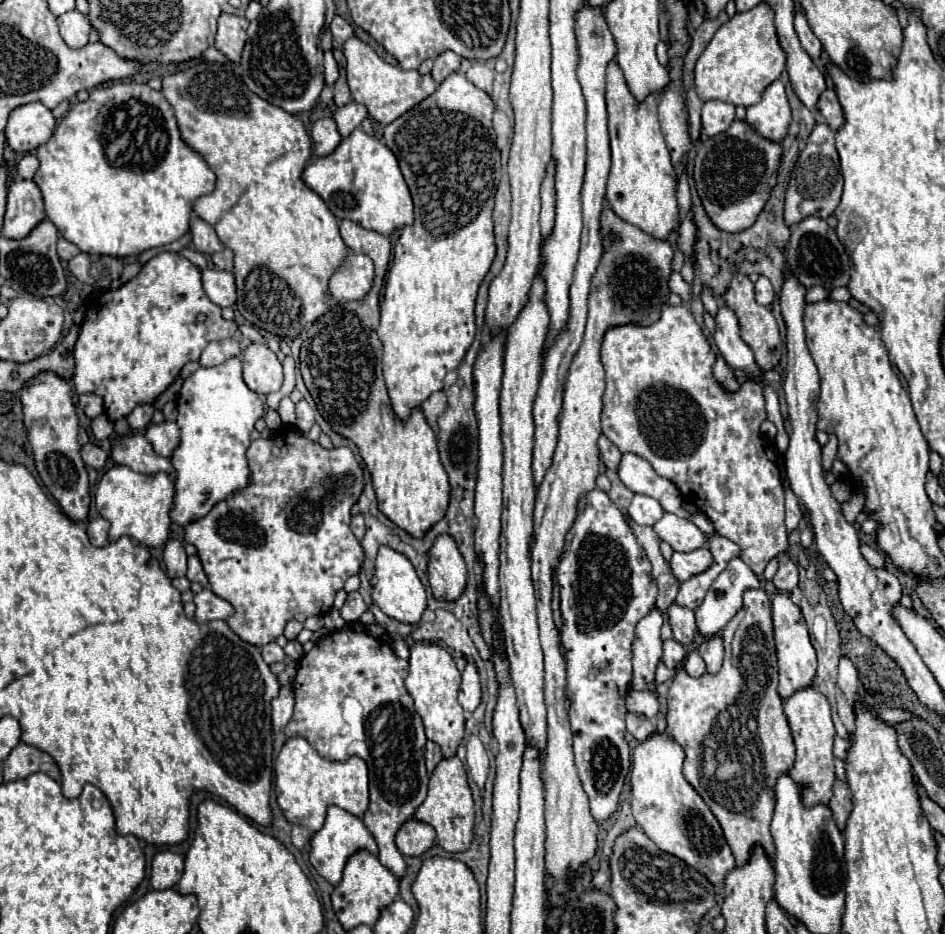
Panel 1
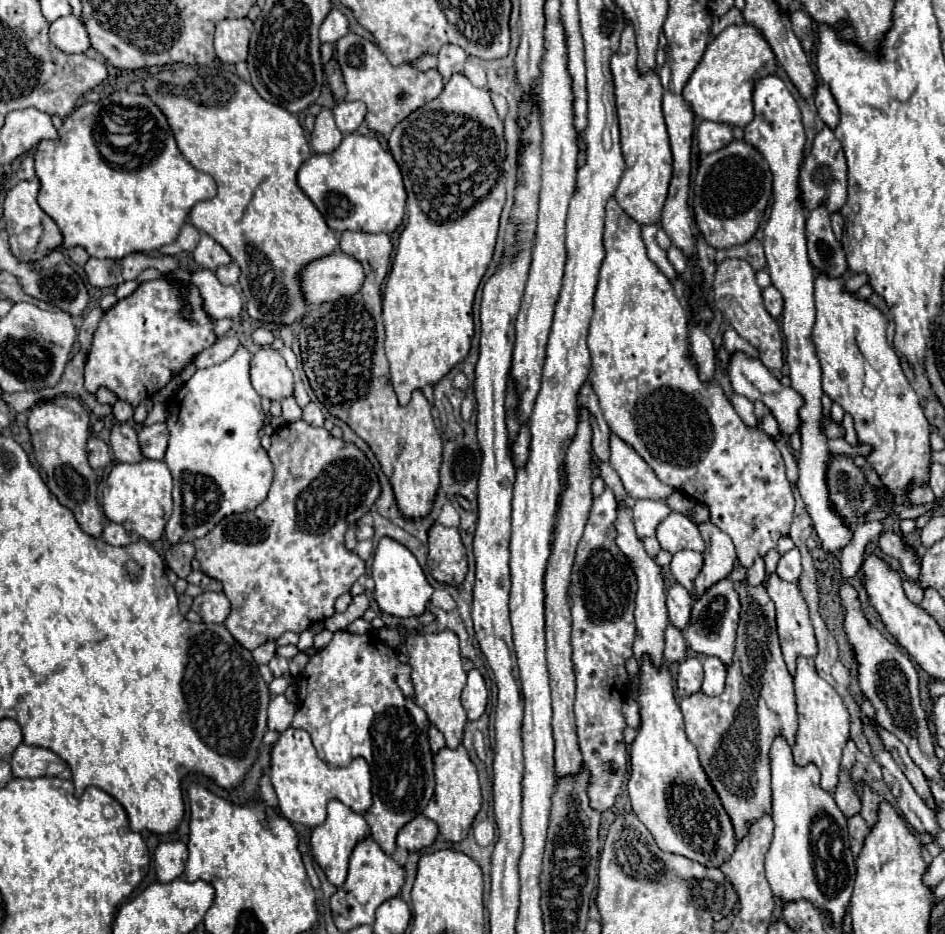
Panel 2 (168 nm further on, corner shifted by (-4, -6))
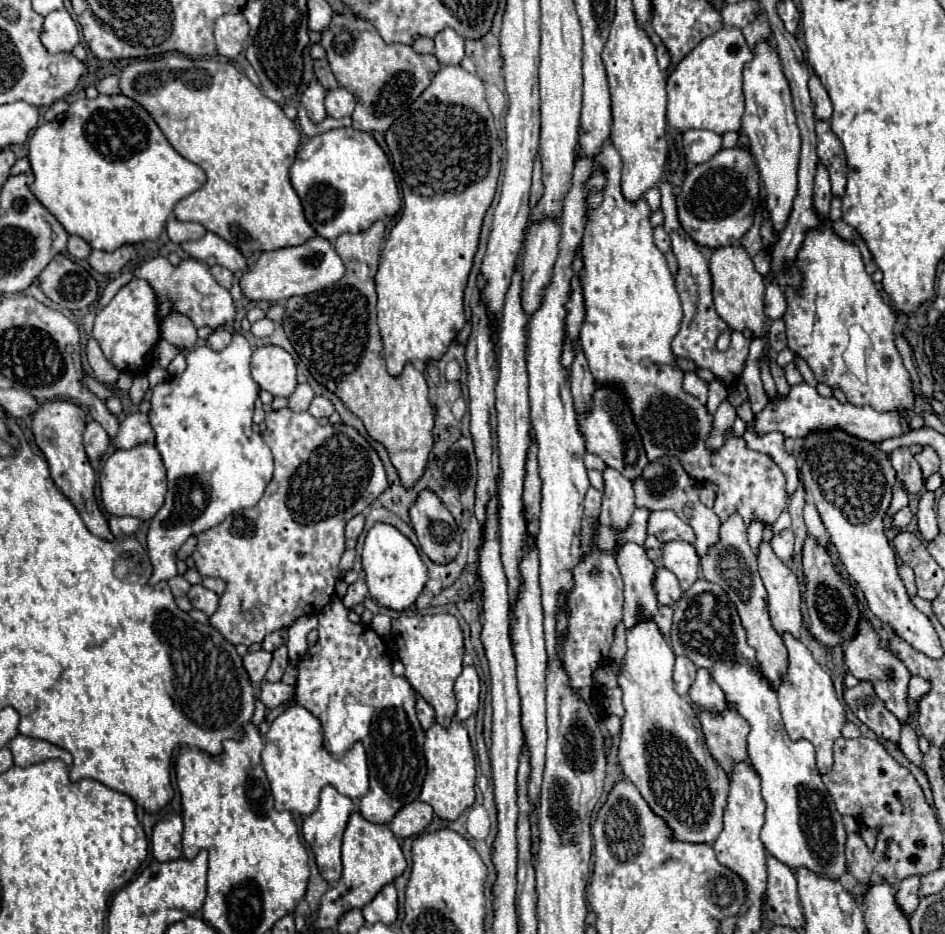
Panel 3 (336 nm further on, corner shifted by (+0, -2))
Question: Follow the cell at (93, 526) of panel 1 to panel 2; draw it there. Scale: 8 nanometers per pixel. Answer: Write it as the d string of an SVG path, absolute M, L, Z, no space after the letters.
M109 522L103 530L103 540L113 546L127 546L133 542L133 534L127 534L127 530L121 524Z

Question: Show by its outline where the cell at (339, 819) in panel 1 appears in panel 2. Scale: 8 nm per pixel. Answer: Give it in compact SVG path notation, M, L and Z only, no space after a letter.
M329 800L329 804L327 804L327 820L313 828L309 842L311 842L313 858L319 862L319 866L325 872L325 876L329 878L329 882L335 884L337 888L343 886L343 882L347 878L347 862L349 862L349 856L351 856L355 844L359 840L363 840L365 836L369 836L369 824L365 822L365 818L361 814L353 812L343 802Z

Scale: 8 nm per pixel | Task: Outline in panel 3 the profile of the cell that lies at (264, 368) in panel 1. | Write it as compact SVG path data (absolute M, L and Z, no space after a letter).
M261 346L253 350L251 374L261 390L273 396L291 396L297 386L297 366L281 346Z

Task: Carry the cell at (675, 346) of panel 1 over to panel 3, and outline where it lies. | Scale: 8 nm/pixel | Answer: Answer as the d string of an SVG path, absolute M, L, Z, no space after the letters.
M611 142L595 158L595 164L601 164L607 172L607 184L603 190L603 204L587 212L585 236L581 244L585 268L583 268L583 298L585 298L585 322L581 328L581 348L589 362L589 370L595 378L595 384L613 384L625 398L637 430L643 440L649 462L661 458L663 454L675 454L681 460L681 466L697 484L711 482L717 486L717 498L713 512L725 522L733 512L741 514L749 526L753 520L759 520L763 526L773 526L781 512L787 510L787 490L785 474L773 462L771 456L751 450L743 436L735 436L733 430L725 432L725 442L721 448L711 450L707 438L713 428L713 414L697 398L683 392L685 372L677 366L675 354L671 350L671 340L679 332L681 324L681 302L673 284L673 276L667 268L665 256L657 250L653 242L653 228L649 224L651 210L645 200L627 202L621 194L621 158Z

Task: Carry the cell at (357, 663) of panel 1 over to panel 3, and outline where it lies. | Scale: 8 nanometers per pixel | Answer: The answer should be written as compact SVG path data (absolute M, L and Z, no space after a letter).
M333 598L319 614L319 640L315 646L309 646L305 656L297 664L297 684L295 684L295 702L305 710L313 712L321 720L321 730L325 736L325 748L334 755L342 755L355 744L361 742L367 752L369 762L369 792L359 800L359 812L365 820L373 824L389 824L393 816L421 794L421 784L425 780L427 764L423 754L425 730L421 728L415 702L417 694L413 686L403 676L395 676L391 668L391 654L385 642L365 624L353 624L347 618L347 610L341 598Z

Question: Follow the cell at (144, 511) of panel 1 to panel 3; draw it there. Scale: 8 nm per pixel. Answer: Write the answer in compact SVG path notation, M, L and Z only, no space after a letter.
M141 444L131 450L115 450L101 470L99 486L101 502L109 514L151 520L159 512L167 492L165 466L161 464L161 456L157 456L157 448L153 444Z

